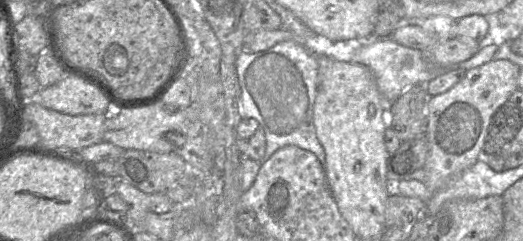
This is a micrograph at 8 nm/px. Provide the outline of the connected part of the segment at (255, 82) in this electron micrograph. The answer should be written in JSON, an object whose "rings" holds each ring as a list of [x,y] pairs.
{"rings":[[[295,41],[280,42],[260,52],[241,51],[235,62],[241,88],[241,118],[258,121],[266,137],[262,161],[284,146],[297,146],[316,155],[325,165],[325,150],[319,142],[313,122],[313,107],[318,91],[317,56]]]}

